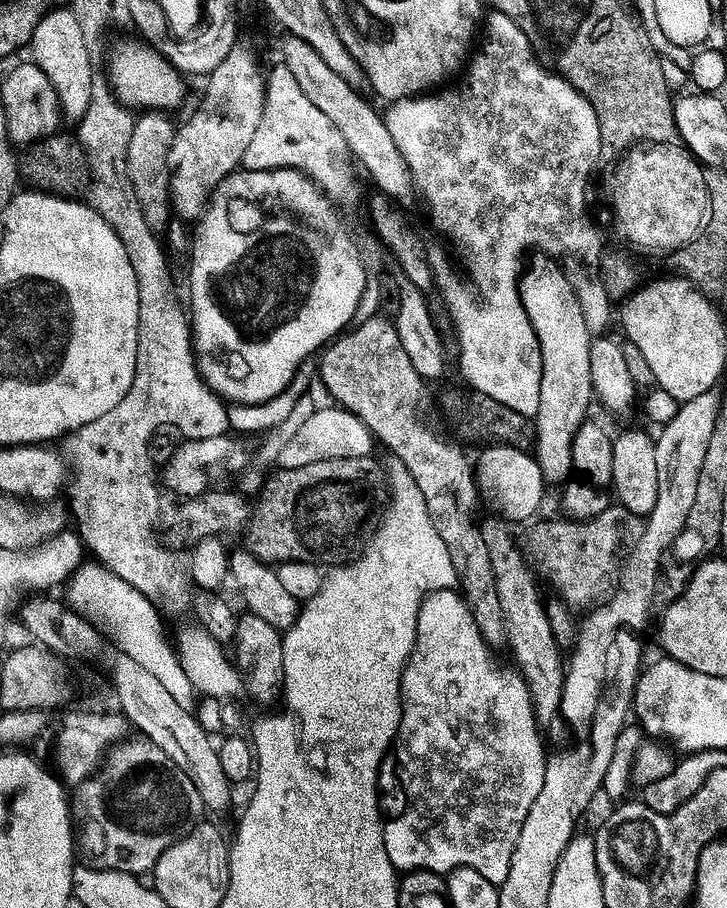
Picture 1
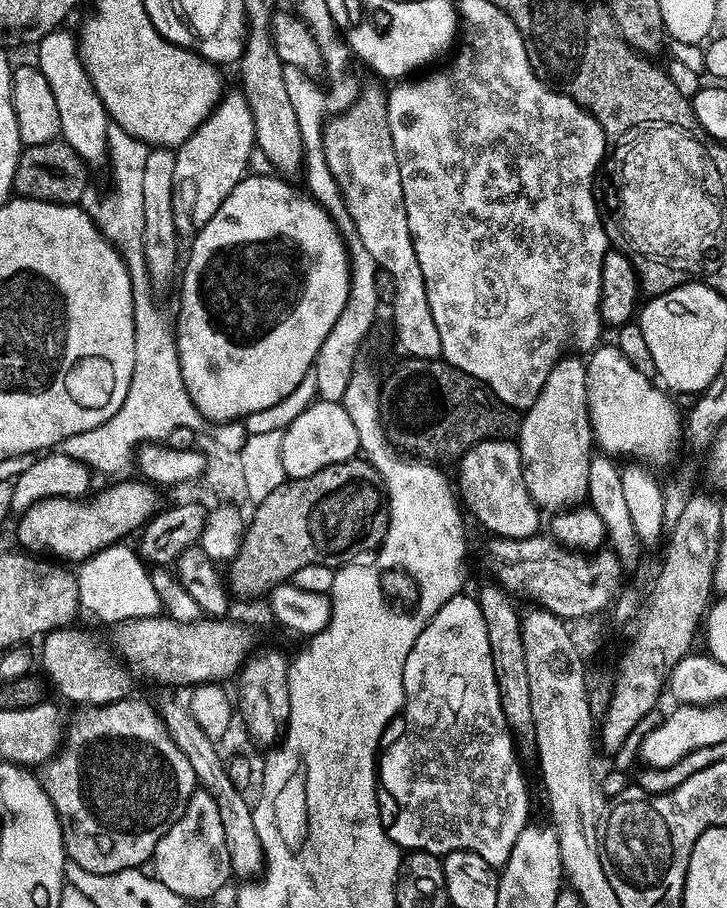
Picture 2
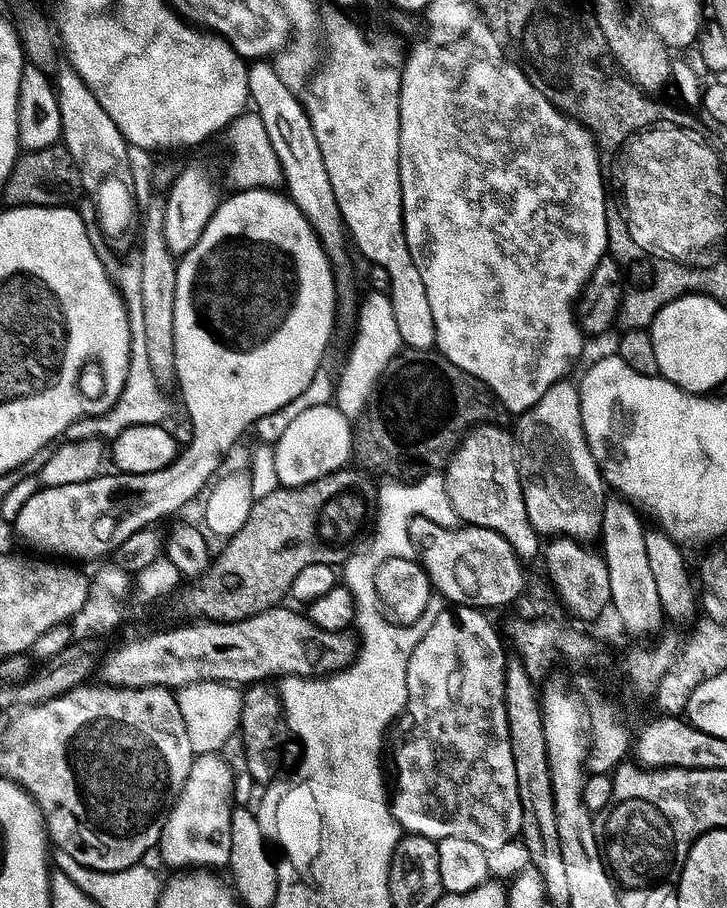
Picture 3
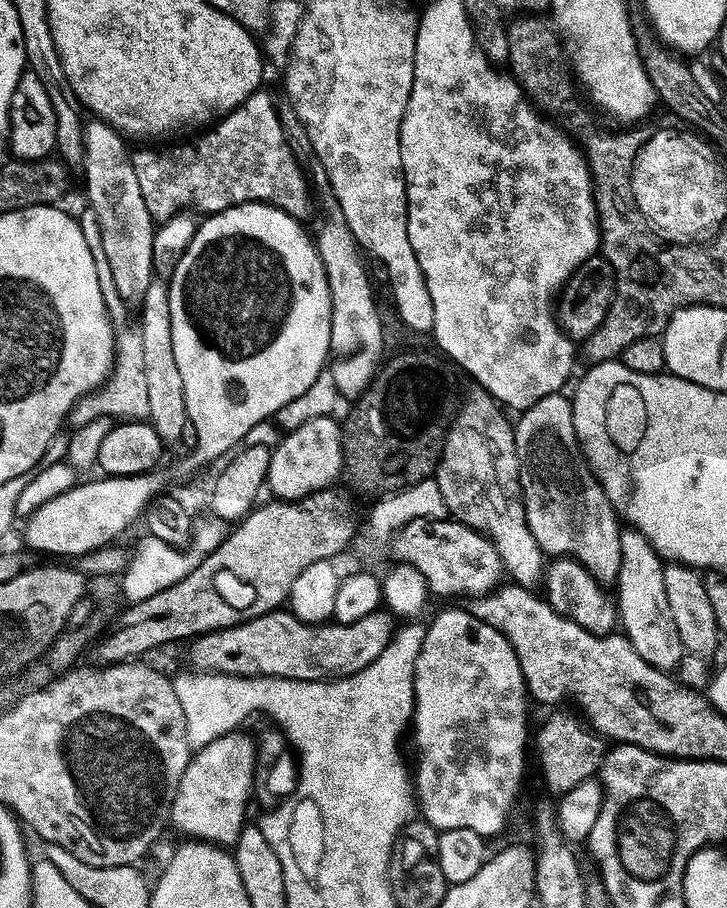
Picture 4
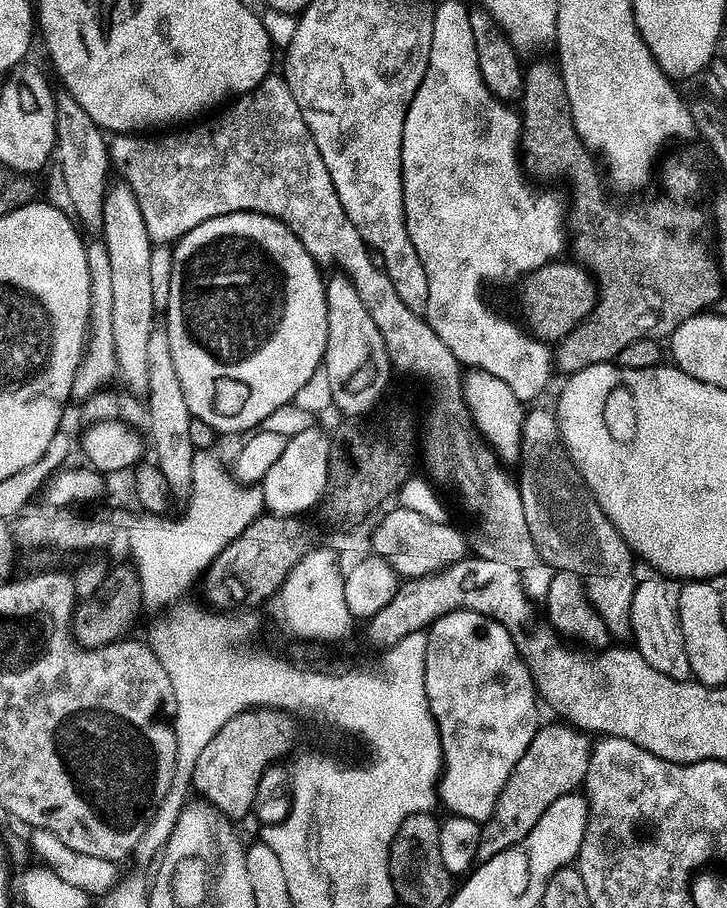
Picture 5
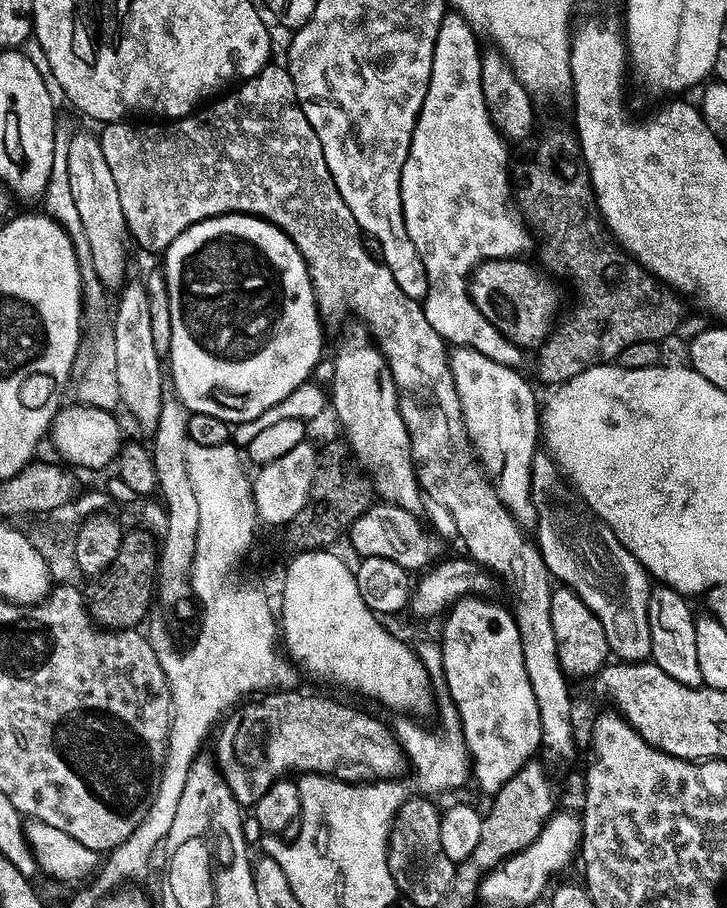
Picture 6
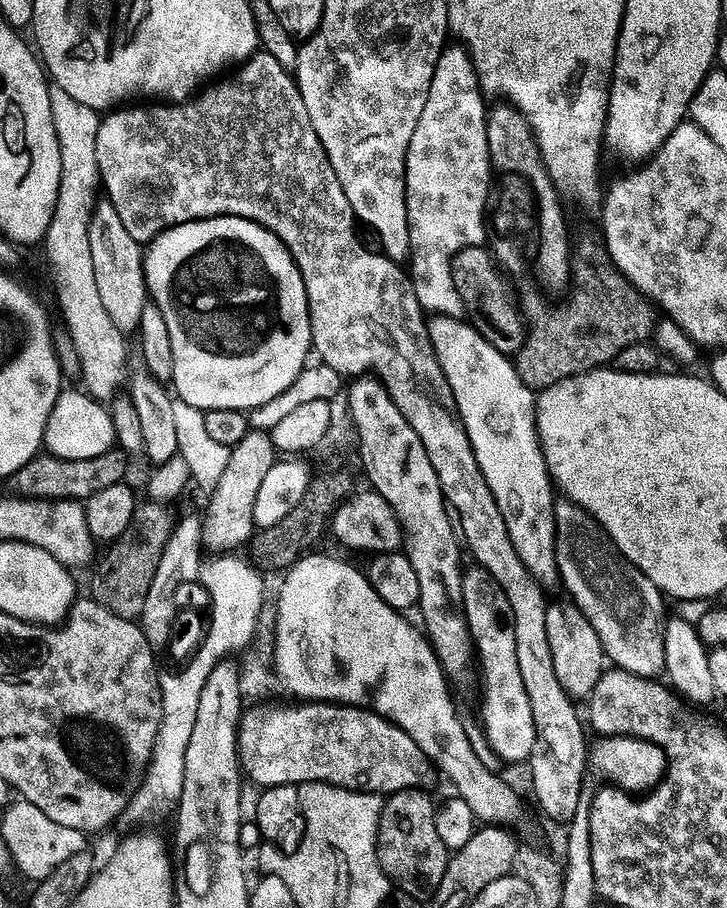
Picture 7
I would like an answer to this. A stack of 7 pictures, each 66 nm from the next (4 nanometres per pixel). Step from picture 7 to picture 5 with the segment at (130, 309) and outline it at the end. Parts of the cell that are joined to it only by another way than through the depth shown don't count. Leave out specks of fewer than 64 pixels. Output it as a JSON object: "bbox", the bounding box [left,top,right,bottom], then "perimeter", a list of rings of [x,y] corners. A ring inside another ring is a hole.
{"bbox":[55,88,111,231],"perimeter":[[[63,88],[55,91],[56,106],[56,150],[55,157],[58,171],[63,174],[63,181],[66,182],[66,188],[69,191],[70,200],[75,217],[79,218],[90,228],[99,231],[104,225],[105,198],[110,187],[108,172],[111,173],[111,153],[103,129],[100,129],[90,114],[82,109],[72,94]]]}

